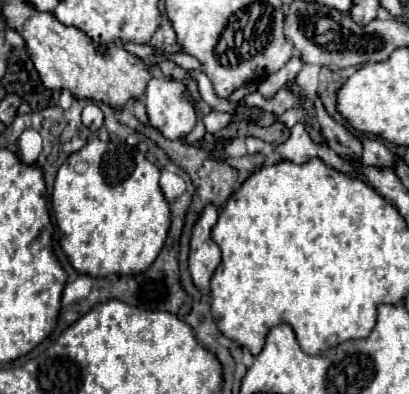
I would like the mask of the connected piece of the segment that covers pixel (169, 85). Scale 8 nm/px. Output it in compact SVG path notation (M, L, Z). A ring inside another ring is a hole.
M153 77L149 81L145 105L149 123L171 141L185 139L197 123L195 109L187 101L185 85L175 83L171 77Z

